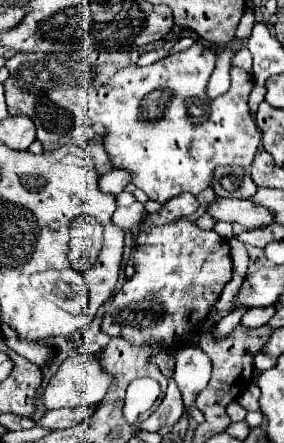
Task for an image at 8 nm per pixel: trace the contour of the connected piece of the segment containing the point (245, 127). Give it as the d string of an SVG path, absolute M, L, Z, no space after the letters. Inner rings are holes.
M194 43L190 49L180 51L180 53L176 53L176 55L168 55L168 57L164 57L164 59L148 65L148 67L136 67L136 65L126 67L126 69L136 69L136 91L134 91L134 97L132 97L132 93L128 95L128 91L126 91L126 95L120 95L120 121L100 121L100 123L106 127L106 131L104 131L104 149L106 149L112 165L114 165L114 169L132 171L132 183L134 183L138 189L142 189L152 201L158 201L158 203L164 205L164 203L168 203L172 197L176 197L176 195L180 195L180 193L186 193L186 191L192 193L192 195L198 195L200 191L204 191L206 187L210 187L210 183L212 183L212 169L214 169L216 165L248 167L248 165L252 163L254 155L256 155L258 149L260 149L260 129L256 127L254 117L252 117L252 113L250 113L250 109L248 109L248 95L250 95L252 85L254 85L252 75L250 75L248 71L244 71L244 69L232 67L232 69L230 69L230 77L232 77L230 91L226 91L224 95L220 95L220 97L216 97L216 99L210 99L208 93L206 93L206 85L208 85L208 79L210 79L210 75L212 75L212 71L214 71L214 65L216 65L216 53L214 53L214 49L208 49L208 47L200 45L200 43Z

